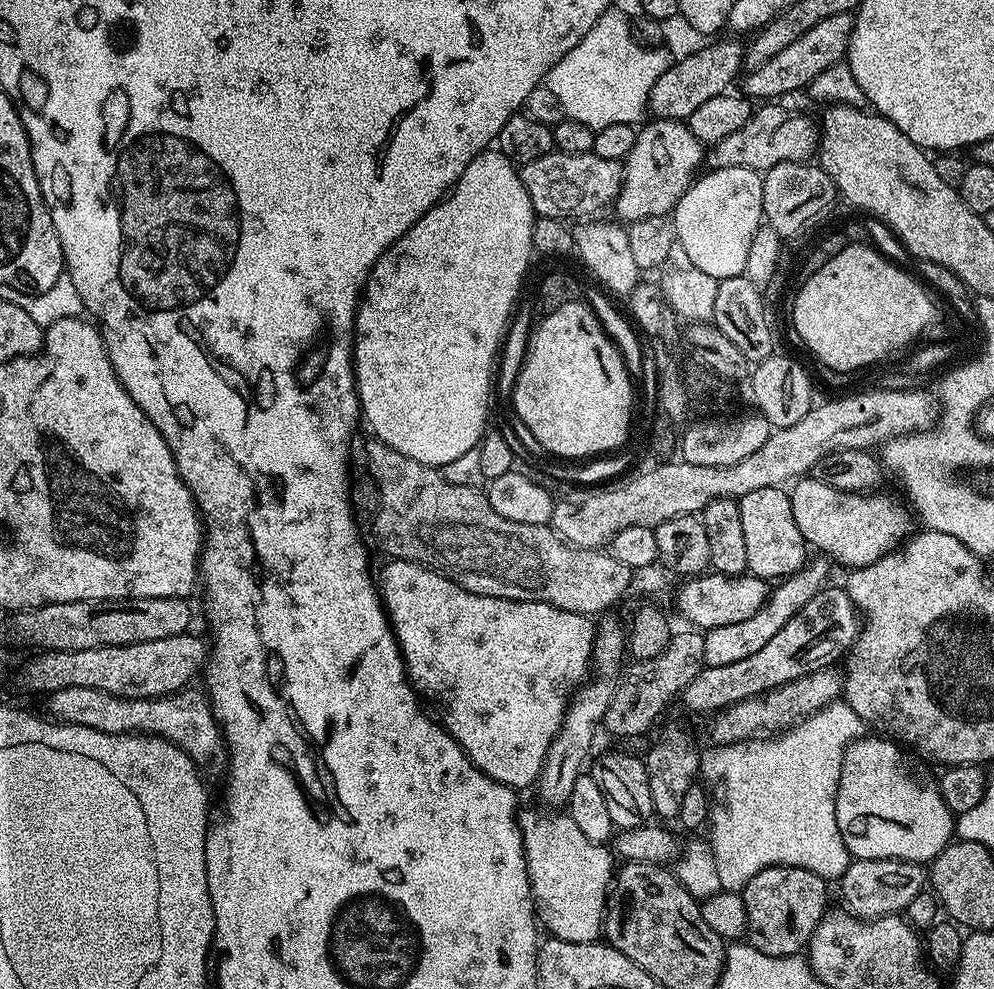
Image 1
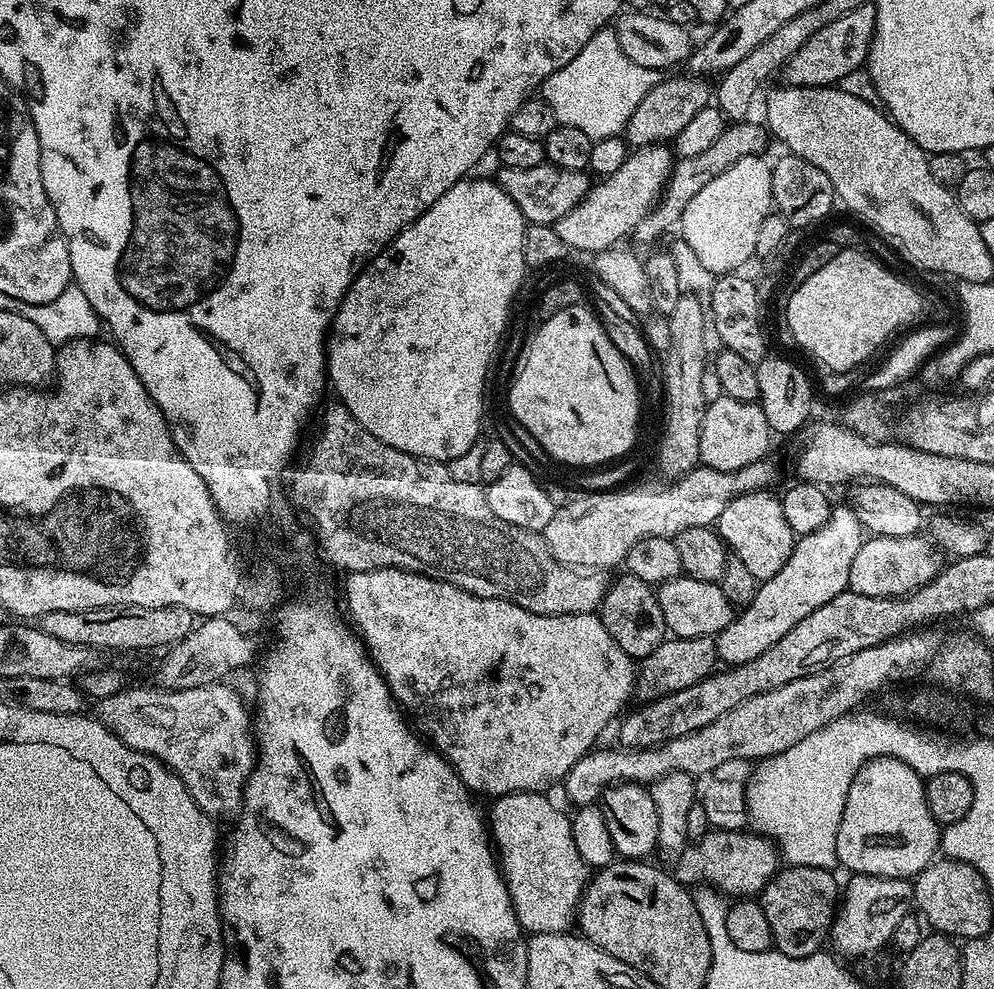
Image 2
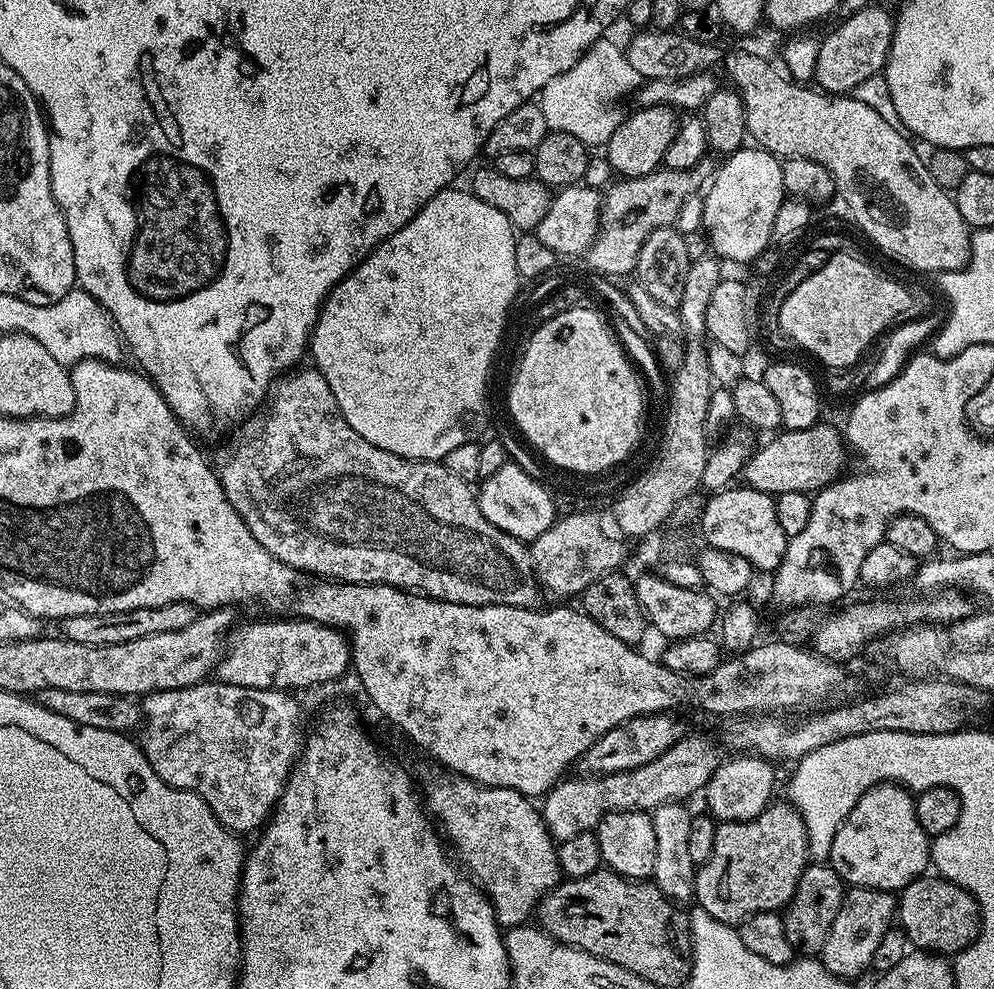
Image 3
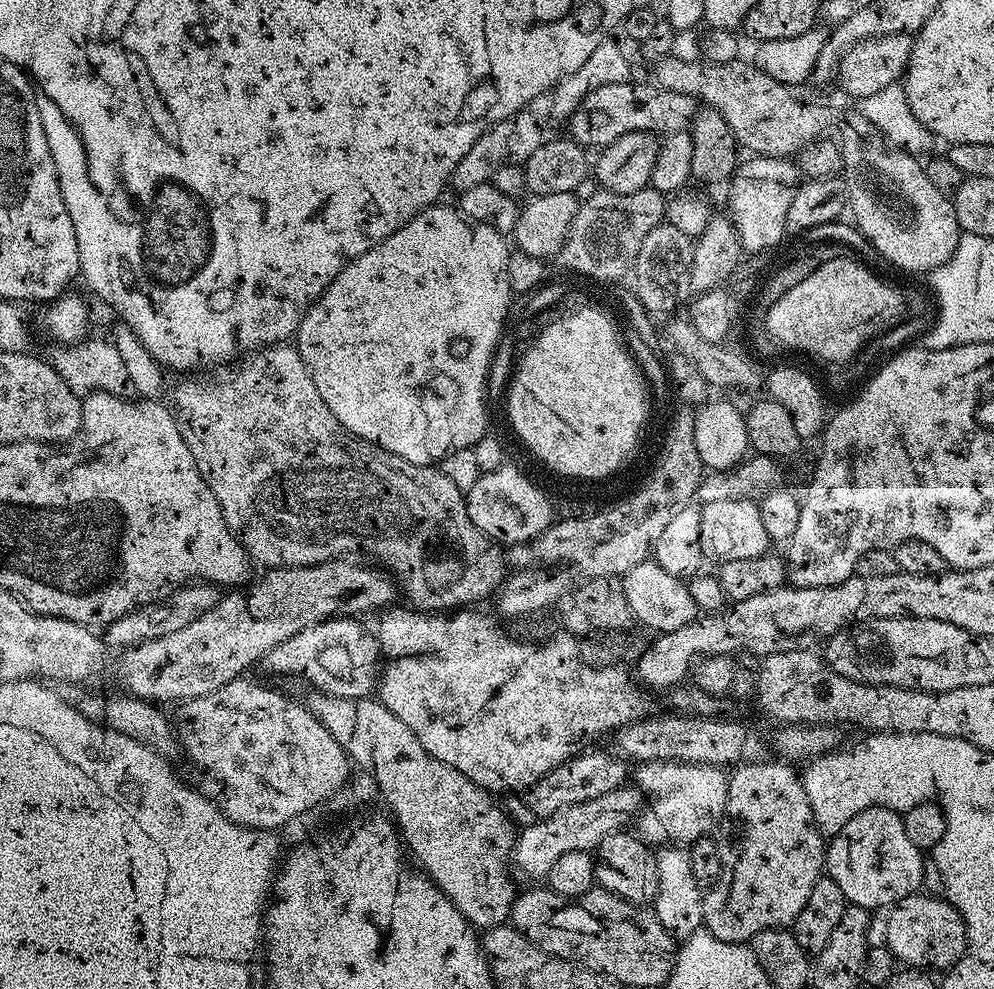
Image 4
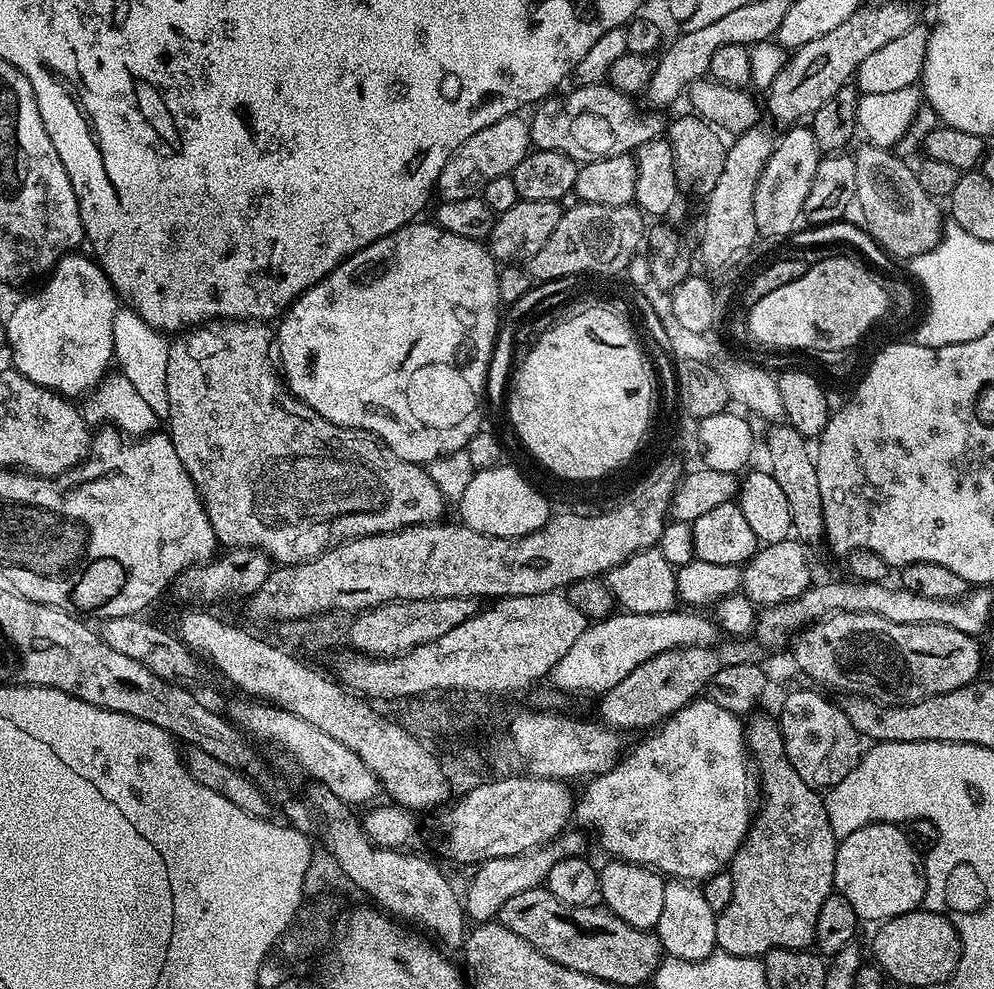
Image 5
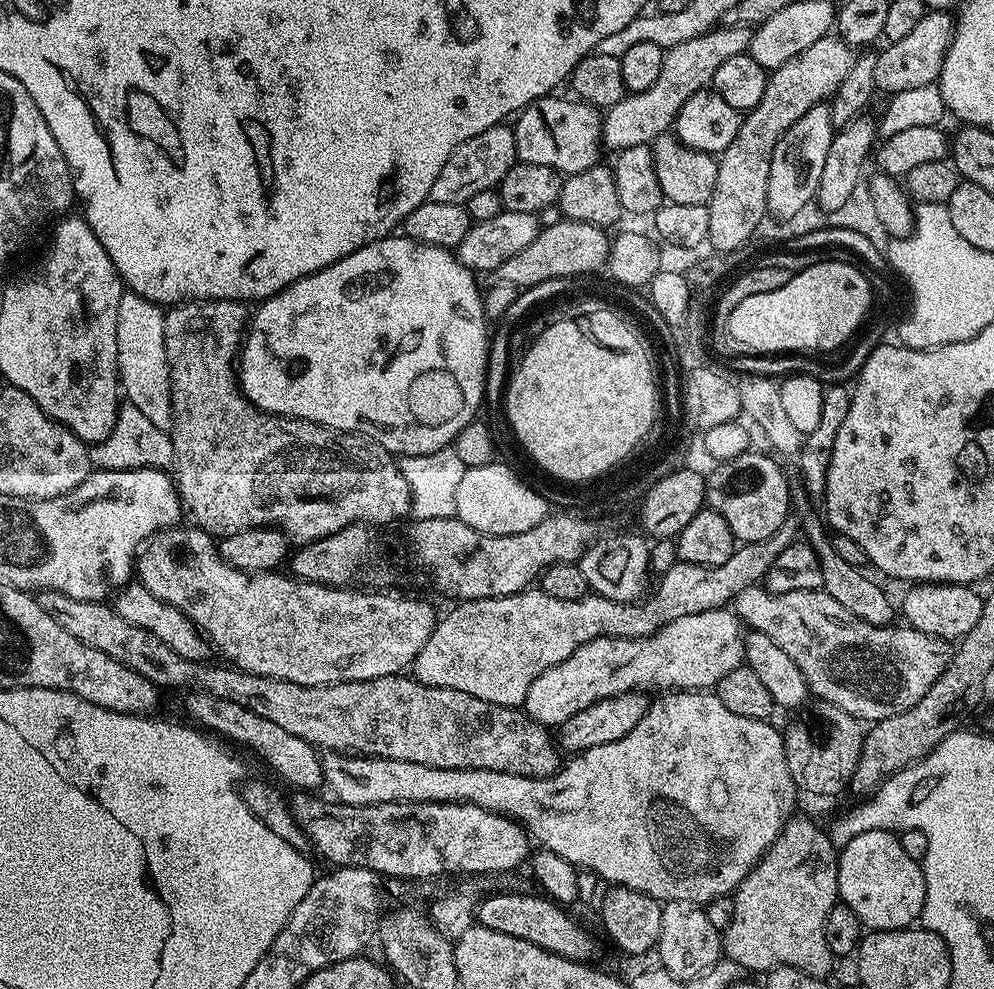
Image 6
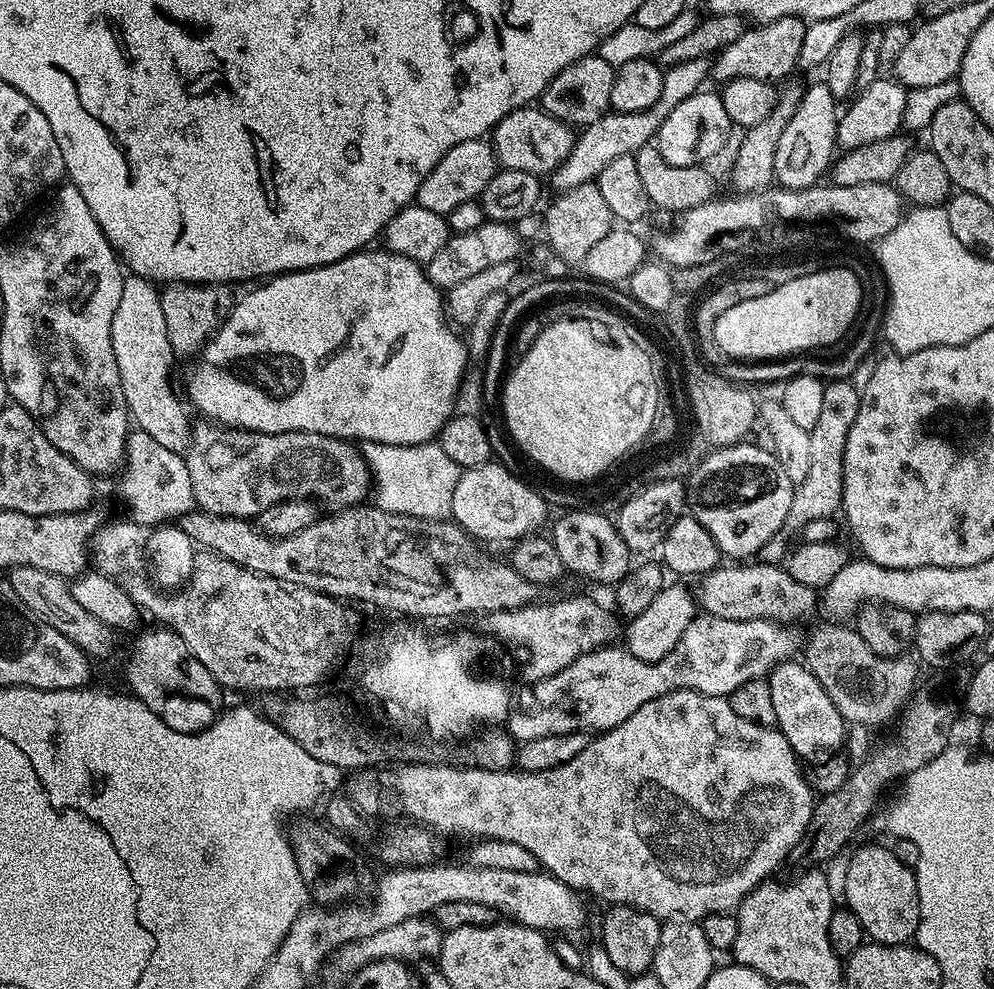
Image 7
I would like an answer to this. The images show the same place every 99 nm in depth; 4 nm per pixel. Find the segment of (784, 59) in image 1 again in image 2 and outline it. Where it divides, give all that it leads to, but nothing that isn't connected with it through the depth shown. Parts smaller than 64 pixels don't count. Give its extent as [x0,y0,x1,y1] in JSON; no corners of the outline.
[783,2,876,88]

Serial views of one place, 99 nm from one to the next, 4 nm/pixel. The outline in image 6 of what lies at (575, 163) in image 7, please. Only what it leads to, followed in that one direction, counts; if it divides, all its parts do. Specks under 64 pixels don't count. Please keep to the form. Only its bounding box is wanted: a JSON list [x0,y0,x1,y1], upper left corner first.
[603,24,753,152]

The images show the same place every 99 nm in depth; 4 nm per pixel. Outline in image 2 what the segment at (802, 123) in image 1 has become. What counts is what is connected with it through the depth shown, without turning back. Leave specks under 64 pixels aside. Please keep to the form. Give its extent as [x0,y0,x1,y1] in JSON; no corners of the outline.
[634,122,766,244]

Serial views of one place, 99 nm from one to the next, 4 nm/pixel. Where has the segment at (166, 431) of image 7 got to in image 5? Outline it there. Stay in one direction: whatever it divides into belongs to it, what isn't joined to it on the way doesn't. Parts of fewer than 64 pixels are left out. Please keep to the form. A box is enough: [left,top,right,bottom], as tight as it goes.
[112,306,168,417]

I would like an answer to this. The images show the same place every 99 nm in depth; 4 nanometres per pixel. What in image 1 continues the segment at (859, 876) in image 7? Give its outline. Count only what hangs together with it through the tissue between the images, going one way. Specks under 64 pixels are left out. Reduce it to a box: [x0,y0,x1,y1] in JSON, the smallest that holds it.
[836,734,954,864]

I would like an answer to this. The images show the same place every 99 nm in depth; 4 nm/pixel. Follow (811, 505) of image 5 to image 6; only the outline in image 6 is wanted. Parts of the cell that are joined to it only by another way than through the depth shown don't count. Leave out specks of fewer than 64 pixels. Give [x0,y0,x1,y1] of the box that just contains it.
[798,511,898,626]

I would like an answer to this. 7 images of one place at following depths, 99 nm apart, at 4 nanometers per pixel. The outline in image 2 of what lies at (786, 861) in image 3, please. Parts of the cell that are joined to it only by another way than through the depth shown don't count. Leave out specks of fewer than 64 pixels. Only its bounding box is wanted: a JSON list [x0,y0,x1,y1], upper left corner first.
[674,830,782,898]

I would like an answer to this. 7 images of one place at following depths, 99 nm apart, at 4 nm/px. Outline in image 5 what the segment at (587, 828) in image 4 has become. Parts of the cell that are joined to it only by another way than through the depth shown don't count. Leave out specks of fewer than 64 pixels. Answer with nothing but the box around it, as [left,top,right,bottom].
[462,831,585,922]

